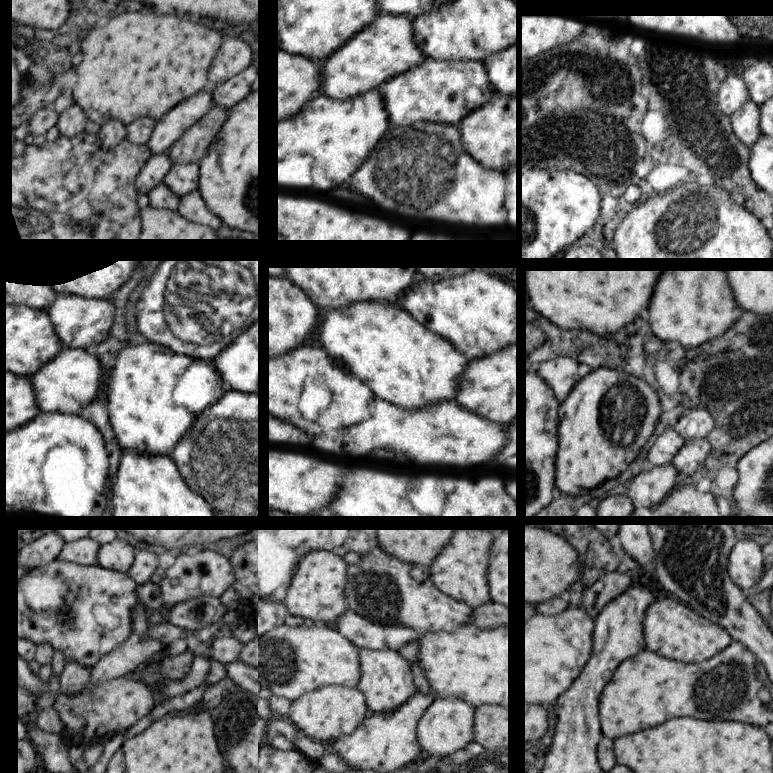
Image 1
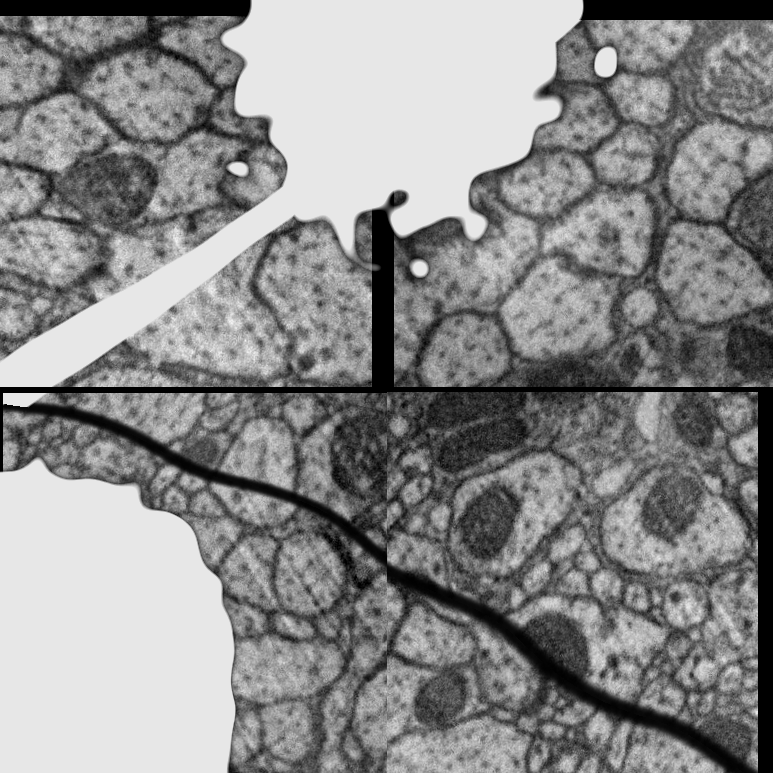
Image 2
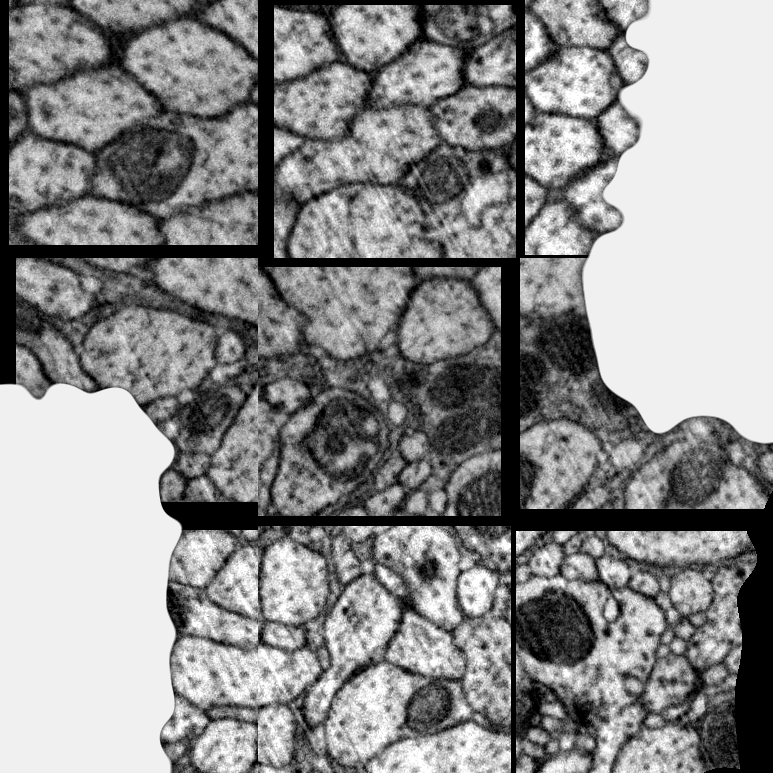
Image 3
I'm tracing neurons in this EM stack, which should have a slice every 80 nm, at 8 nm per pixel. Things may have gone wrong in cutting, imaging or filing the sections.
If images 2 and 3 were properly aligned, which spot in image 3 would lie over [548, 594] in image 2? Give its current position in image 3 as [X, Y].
[549, 573]

